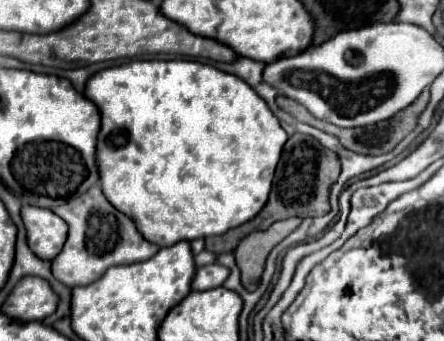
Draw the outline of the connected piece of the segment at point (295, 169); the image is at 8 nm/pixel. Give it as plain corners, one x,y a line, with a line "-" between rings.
292,135
286,141
286,147
282,151
282,159
278,163
274,183
272,183
272,193
264,209
248,223
230,229
226,235
218,237
206,237
206,249
220,255
234,251
238,243
250,235
252,231
262,231
270,227
270,223
276,223
278,219
290,219
290,217
322,217
330,211
330,187
338,181
340,175
340,159
334,151
322,147
314,137
310,135

